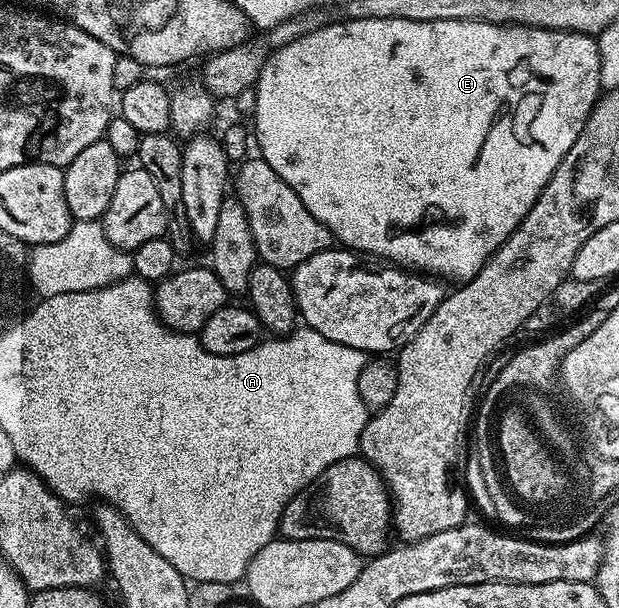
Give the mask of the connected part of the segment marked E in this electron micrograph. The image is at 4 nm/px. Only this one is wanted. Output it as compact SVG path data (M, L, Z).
M368 17L367 19L343 18L341 22L327 22L315 31L309 31L307 35L294 39L288 45L269 52L266 63L262 66L260 77L252 88L256 93L256 111L252 118L252 124L254 124L254 127L252 126L252 135L256 140L257 150L258 147L262 150L259 151L260 157L268 165L272 165L272 169L276 169L276 173L282 180L288 185L292 185L292 189L300 197L300 201L304 201L304 209L308 209L308 213L312 213L312 217L316 217L316 221L320 221L320 225L327 227L331 236L343 248L363 255L377 257L382 261L389 261L391 264L403 269L413 269L430 277L441 277L443 280L458 279L457 281L470 279L476 273L480 273L480 269L494 256L496 249L500 249L500 245L504 245L504 241L508 241L510 234L518 228L520 221L524 221L524 217L530 212L532 205L536 205L544 185L548 185L552 173L556 173L556 165L560 165L564 153L568 153L568 149L572 149L576 137L584 129L584 125L590 116L590 110L598 102L602 91L602 86L600 85L600 53L598 52L597 38L593 35L585 35L576 31L549 31L543 27L492 25L491 23L481 23L480 21L404 21L403 19L393 19L392 17Z

